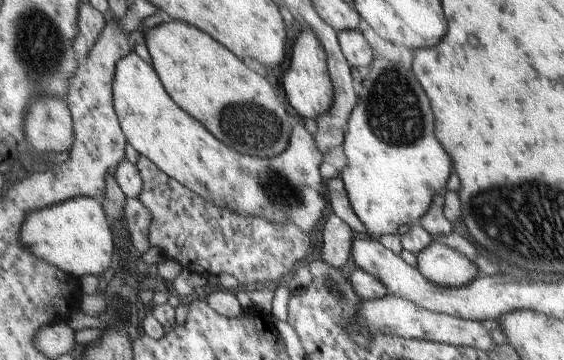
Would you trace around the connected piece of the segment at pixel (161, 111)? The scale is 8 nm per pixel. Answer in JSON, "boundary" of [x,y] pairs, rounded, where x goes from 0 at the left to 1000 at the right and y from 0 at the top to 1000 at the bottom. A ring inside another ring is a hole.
{"boundary":[[[234,142],[216,158],[206,181],[200,222],[200,281],[209,314],[216,361],[225,394],[248,428],[270,442],[294,483],[324,508],[337,528],[353,539],[363,556],[381,561],[390,575],[408,575],[420,592],[438,597],[465,597],[482,617],[502,619],[521,614],[535,639],[553,650],[553,633],[574,600],[583,550],[578,544],[580,517],[574,517],[567,458],[573,456],[573,428],[557,394],[555,361],[539,336],[528,336],[520,350],[518,394],[511,411],[489,439],[443,439],[415,411],[390,394],[381,372],[372,372],[348,328],[333,317],[312,289],[303,261],[298,261],[275,183],[262,178]]]}

